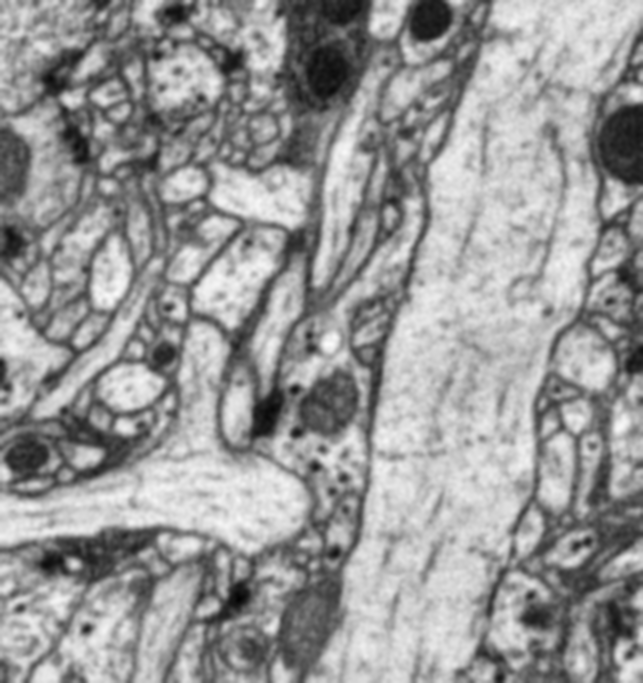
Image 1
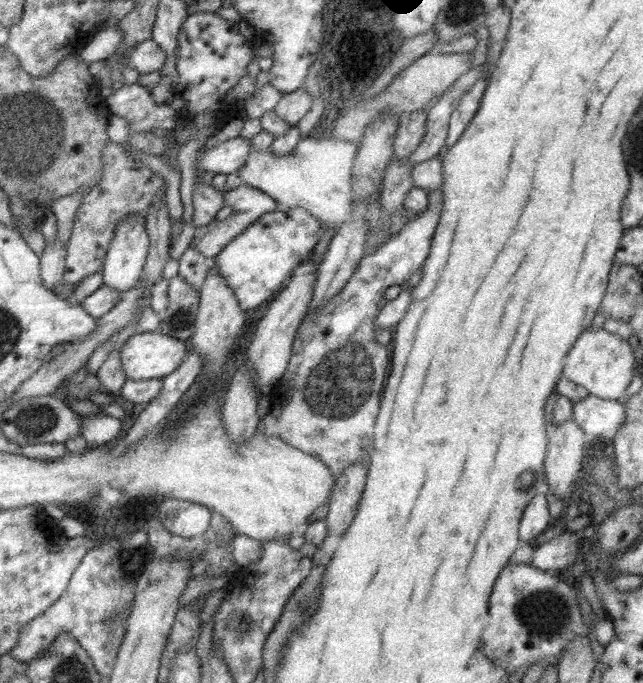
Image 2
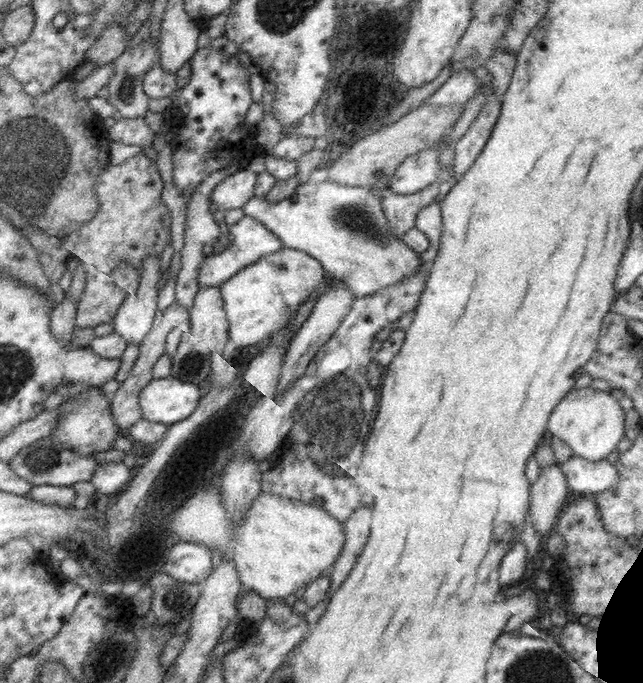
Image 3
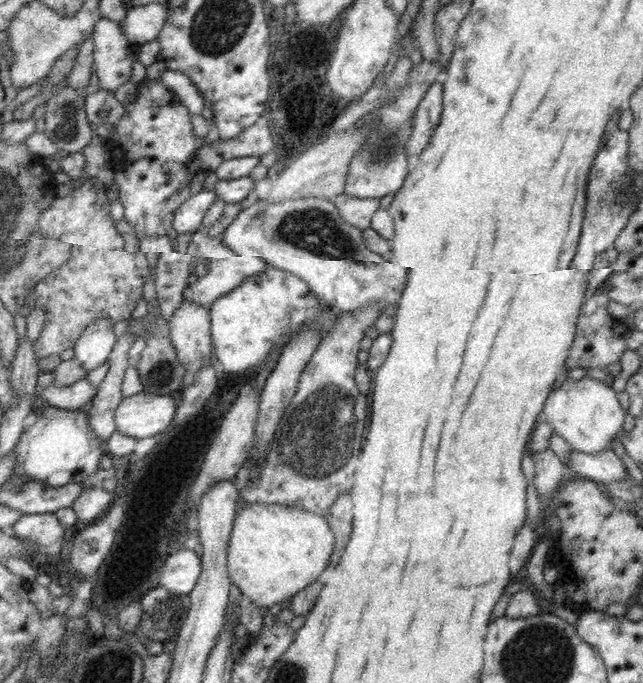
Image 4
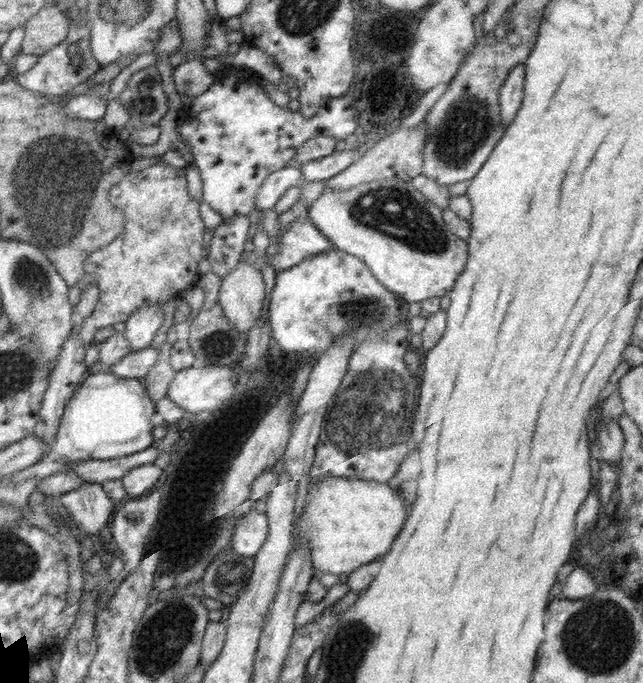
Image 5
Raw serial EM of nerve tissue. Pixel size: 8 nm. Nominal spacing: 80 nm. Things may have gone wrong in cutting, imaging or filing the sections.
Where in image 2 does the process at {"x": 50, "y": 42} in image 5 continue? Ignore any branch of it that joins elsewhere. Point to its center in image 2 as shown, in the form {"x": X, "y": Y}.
{"x": 6, "y": 8}

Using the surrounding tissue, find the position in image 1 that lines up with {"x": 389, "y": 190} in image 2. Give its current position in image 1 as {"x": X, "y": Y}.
{"x": 367, "y": 206}

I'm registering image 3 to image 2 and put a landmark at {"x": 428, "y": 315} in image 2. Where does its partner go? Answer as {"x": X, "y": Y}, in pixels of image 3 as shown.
{"x": 417, "y": 360}

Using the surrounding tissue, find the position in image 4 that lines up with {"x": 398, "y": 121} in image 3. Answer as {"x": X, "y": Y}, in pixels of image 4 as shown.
{"x": 341, "y": 127}

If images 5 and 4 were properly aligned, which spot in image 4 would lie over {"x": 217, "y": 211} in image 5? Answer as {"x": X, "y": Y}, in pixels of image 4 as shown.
{"x": 140, "y": 237}

